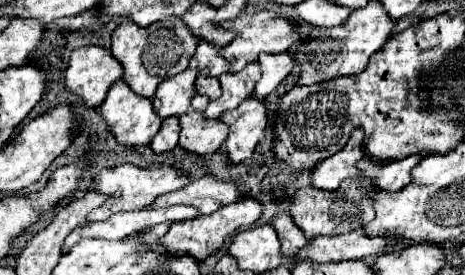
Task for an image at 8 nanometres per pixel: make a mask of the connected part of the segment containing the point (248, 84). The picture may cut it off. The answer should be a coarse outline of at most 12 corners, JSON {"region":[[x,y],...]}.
{"region":[[260,63],[218,79],[222,97],[208,103],[204,115],[216,119],[252,95]]}

